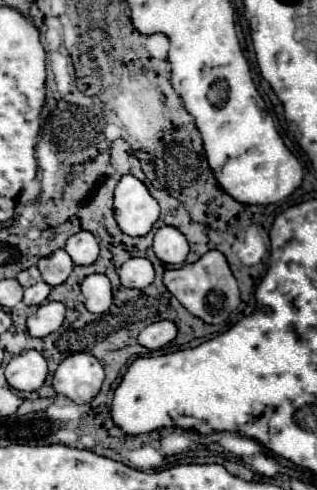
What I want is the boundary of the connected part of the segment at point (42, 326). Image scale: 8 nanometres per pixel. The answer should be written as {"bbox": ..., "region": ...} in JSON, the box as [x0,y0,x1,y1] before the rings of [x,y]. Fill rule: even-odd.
{"bbox":[28,302,66,338],"region":[[[44,302],[28,316],[28,332],[36,338],[44,338],[62,326],[64,314],[66,306],[62,302]]]}

